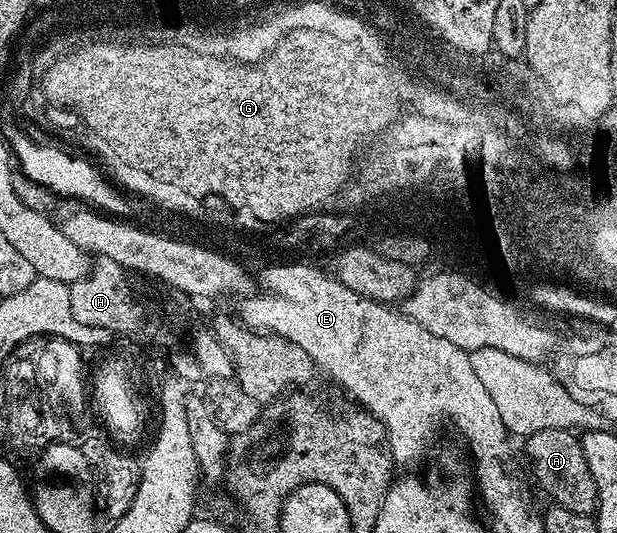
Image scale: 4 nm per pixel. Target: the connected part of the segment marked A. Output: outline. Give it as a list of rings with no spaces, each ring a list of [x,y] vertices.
[[[547,427],[527,436],[528,463],[536,483],[548,495],[553,495],[559,506],[574,513],[592,515],[596,509],[596,482],[590,477],[590,465],[586,465],[586,453],[580,439],[563,427]]]

